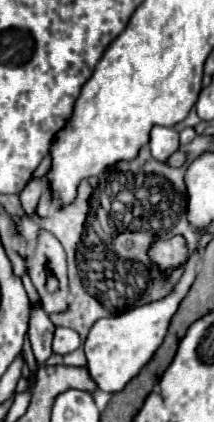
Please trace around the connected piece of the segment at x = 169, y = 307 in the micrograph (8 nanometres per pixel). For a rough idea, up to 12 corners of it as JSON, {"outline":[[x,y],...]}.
{"outline":[[196,260],[166,298],[100,318],[84,342],[100,390],[120,392],[152,360]]}

